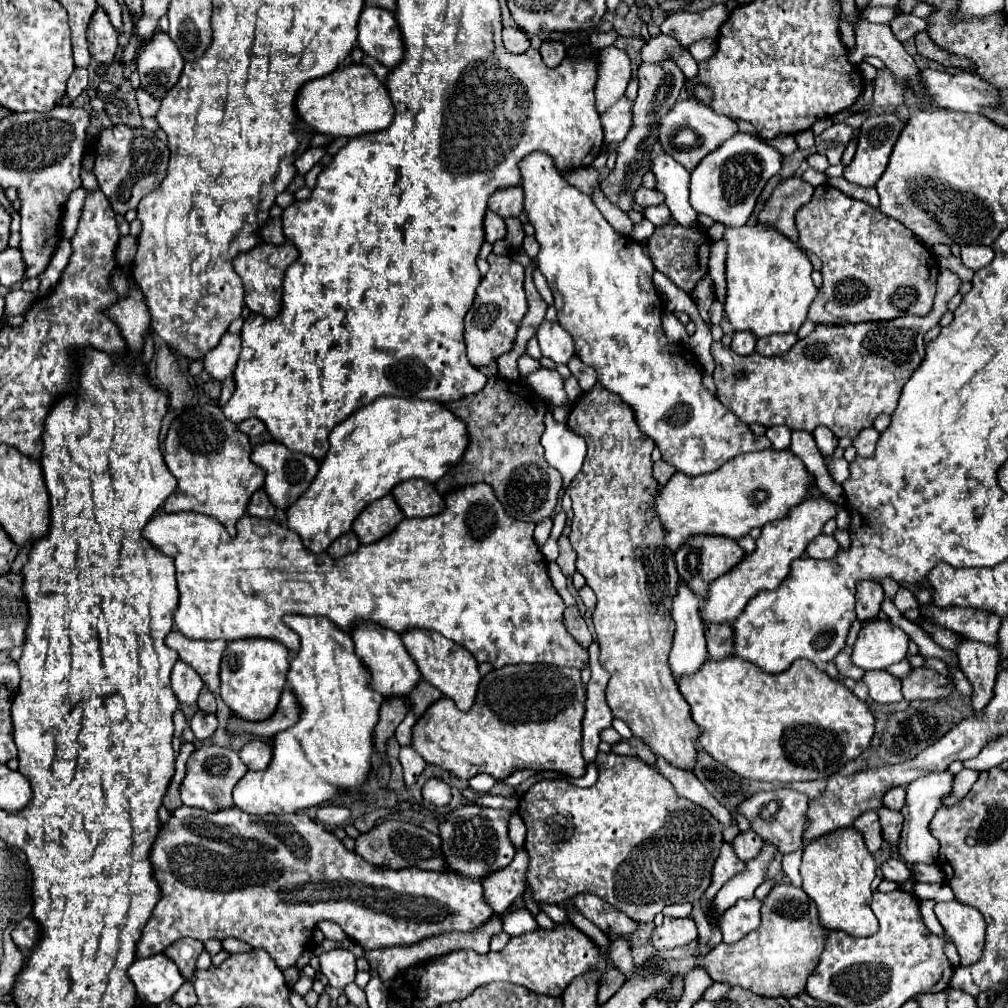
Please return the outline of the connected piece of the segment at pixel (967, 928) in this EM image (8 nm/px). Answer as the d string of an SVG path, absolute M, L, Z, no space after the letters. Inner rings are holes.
M958 901L936 903L934 913L940 925L944 927L944 933L956 945L960 955L960 965L968 967L976 963L982 957L982 947L984 947L986 923L982 915L974 907L962 905Z

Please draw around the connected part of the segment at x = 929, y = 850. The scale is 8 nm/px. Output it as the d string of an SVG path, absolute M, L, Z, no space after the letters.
M946 769L946 771L926 773L926 775L914 779L906 787L906 803L900 811L904 815L904 829L902 829L902 835L900 835L900 853L906 857L906 861L910 865L918 863L918 861L936 861L938 859L940 843L930 833L930 821L936 815L936 811L940 807L944 807L942 801L948 795L952 795L952 783L954 783L954 775Z

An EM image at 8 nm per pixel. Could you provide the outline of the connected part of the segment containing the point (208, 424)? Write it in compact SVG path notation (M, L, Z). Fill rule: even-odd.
M196 405L182 411L168 429L164 461L178 481L178 489L166 499L166 513L194 511L218 519L226 531L236 535L236 521L246 513L250 495L264 485L264 471L252 463L252 445L216 405Z

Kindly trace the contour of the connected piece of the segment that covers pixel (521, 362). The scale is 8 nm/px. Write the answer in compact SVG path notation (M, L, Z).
M522 355L522 357L518 359L518 371L520 371L522 377L528 377L528 375L534 373L536 369L540 369L540 363L538 363L536 359L532 359L530 355Z

